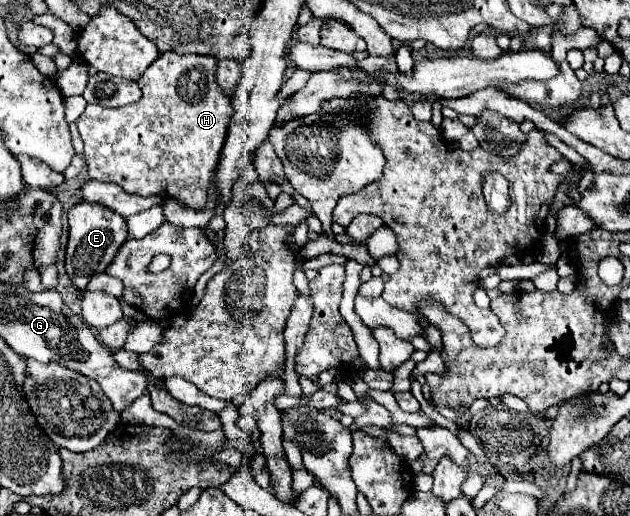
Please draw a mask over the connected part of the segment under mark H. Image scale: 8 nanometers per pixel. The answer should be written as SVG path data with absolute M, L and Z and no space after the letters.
M169 51L159 55L159 59L155 59L137 81L143 91L141 101L119 109L87 105L83 115L77 119L77 129L85 145L83 155L89 177L115 183L123 191L139 197L173 197L193 209L203 209L209 197L209 187L215 181L215 171L227 137L227 125L233 117L233 105L219 89L215 69L217 61L209 55L177 55Z

